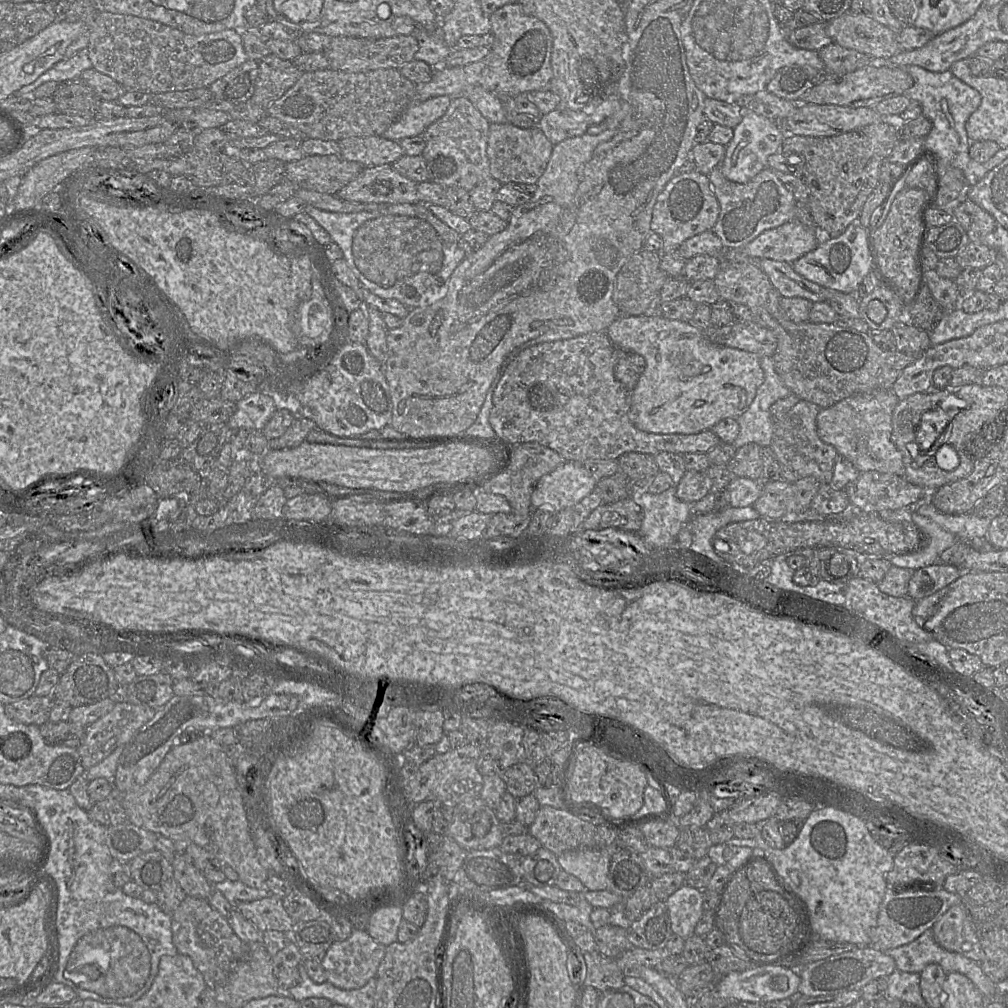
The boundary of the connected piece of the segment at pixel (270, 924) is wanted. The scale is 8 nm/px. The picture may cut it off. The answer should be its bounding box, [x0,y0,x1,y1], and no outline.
[237,894,295,932]

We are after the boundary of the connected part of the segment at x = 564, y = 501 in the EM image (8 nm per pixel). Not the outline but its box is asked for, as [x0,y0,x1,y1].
[531,461,597,513]

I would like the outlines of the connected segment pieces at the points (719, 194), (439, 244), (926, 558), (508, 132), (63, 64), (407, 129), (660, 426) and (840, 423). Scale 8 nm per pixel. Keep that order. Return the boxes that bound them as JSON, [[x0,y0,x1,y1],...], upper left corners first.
[[708,164,799,251],[305,204,466,309],[889,511,959,571],[486,122,552,184],[12,48,92,96],[382,96,451,141],[606,314,764,434],[816,389,904,477]]

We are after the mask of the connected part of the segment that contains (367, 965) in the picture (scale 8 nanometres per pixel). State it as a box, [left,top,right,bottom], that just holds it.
[321,930,385,990]

